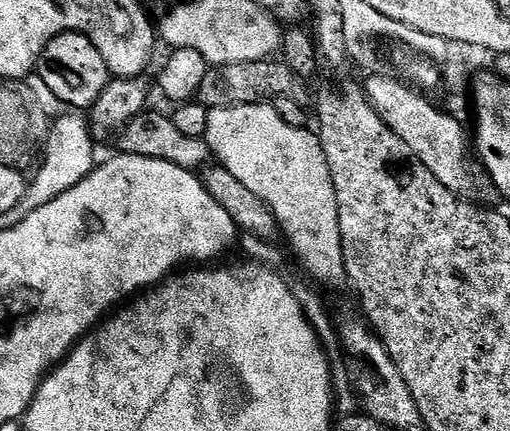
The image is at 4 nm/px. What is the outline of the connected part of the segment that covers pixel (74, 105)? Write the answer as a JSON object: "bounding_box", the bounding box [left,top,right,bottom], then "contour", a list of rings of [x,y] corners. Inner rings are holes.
{"bounding_box":[37,31,113,109],"contour":[[[65,31],[57,36],[56,39],[48,45],[43,51],[43,58],[37,64],[37,75],[43,78],[43,83],[60,99],[63,103],[68,103],[71,109],[90,109],[94,106],[98,98],[101,97],[102,91],[108,82],[113,78],[111,69],[107,65],[107,58],[103,56],[103,52],[96,45],[95,40],[90,34],[80,33],[77,31]]]}

